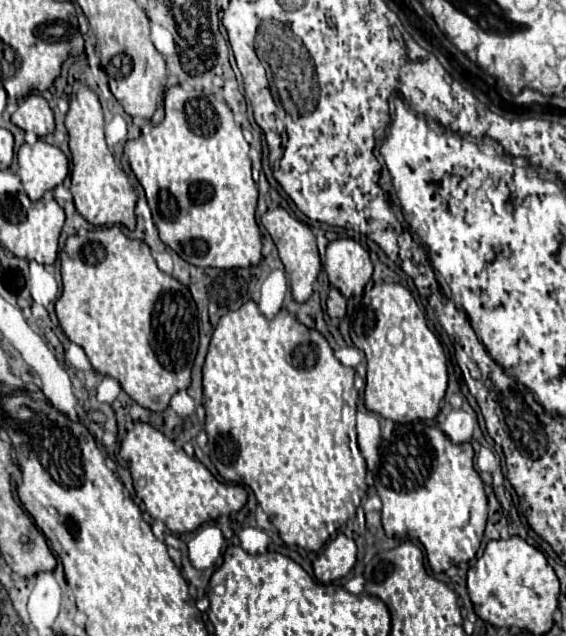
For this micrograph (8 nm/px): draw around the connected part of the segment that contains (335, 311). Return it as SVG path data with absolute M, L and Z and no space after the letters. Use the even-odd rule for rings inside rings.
M333 287L327 297L327 313L331 319L341 319L346 314L347 299Z

